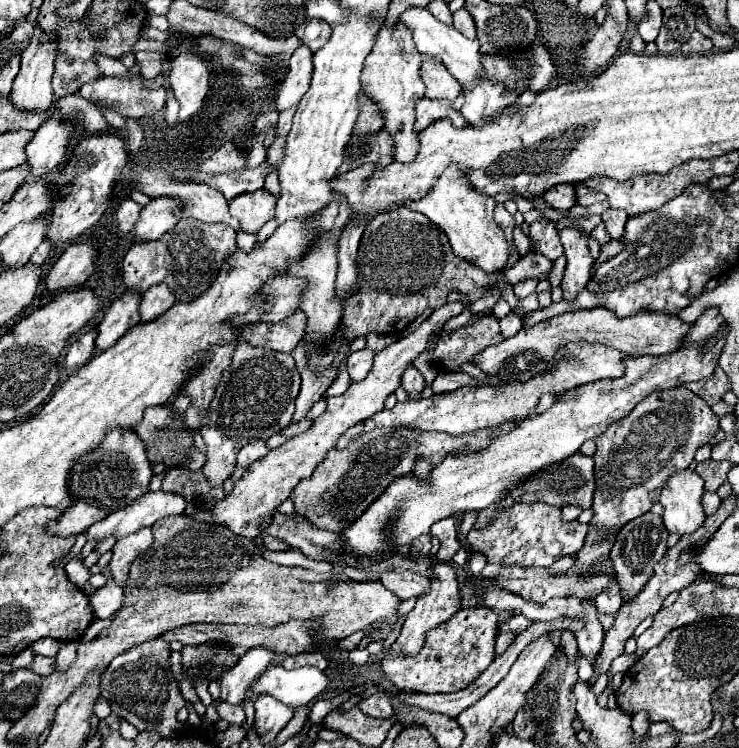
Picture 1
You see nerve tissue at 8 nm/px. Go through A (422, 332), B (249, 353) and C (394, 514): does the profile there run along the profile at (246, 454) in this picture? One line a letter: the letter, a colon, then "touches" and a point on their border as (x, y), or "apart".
A: touches (250, 465)
B: touches (240, 449)
C: apart

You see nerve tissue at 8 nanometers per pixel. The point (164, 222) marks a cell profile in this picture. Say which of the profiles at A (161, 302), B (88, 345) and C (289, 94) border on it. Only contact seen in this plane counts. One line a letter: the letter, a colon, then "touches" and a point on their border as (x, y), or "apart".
A: apart
B: apart
C: apart

